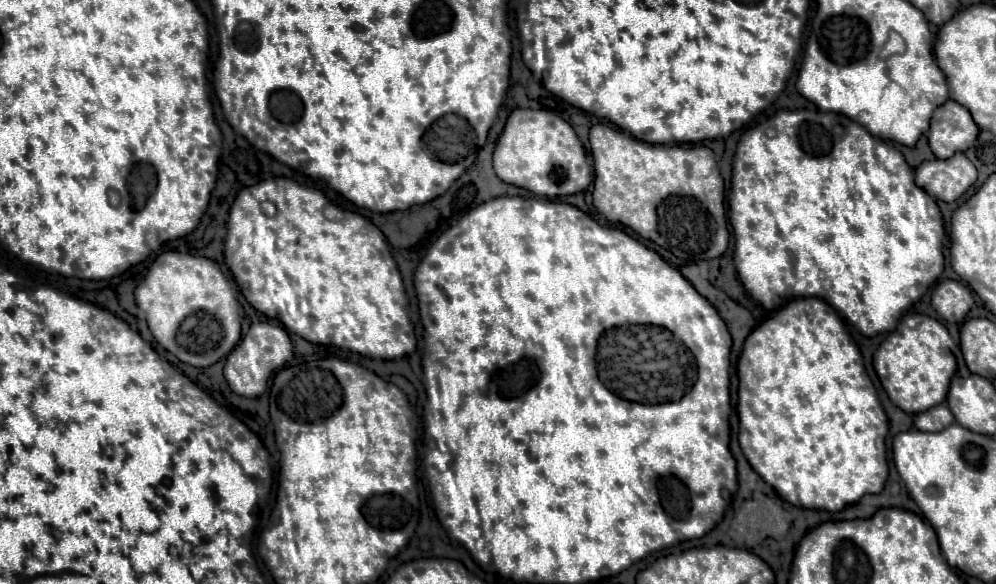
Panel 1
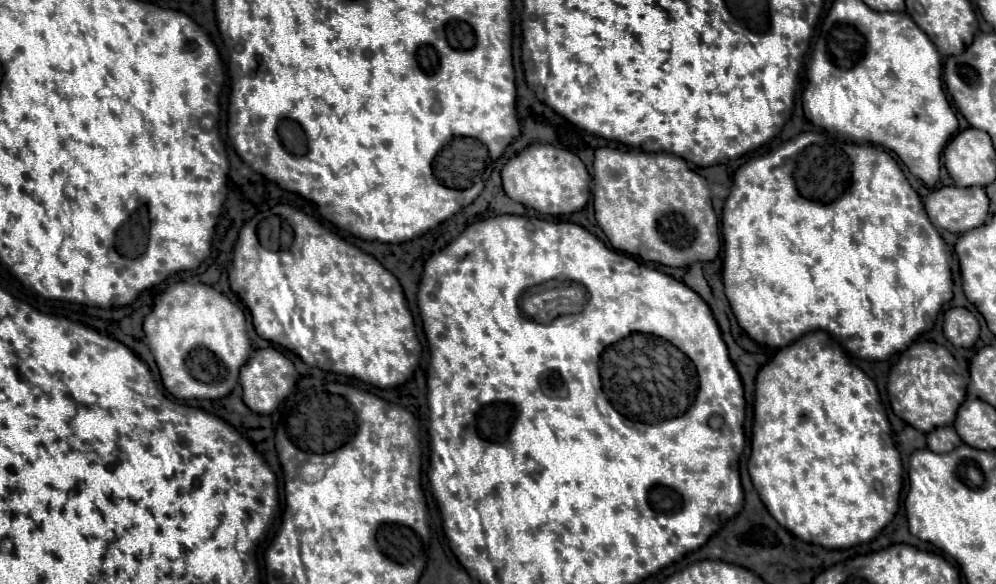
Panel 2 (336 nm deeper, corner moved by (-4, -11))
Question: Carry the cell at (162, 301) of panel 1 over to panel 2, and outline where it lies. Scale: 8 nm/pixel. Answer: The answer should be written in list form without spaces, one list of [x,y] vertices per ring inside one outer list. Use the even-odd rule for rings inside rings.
[[[178,281],[170,285],[156,301],[150,315],[144,319],[144,333],[148,339],[148,347],[154,355],[154,361],[160,369],[160,377],[164,387],[178,399],[220,399],[226,397],[236,381],[240,367],[248,361],[250,339],[246,335],[246,319],[244,311],[234,305],[226,295],[218,293],[210,285],[192,285],[186,281]]]

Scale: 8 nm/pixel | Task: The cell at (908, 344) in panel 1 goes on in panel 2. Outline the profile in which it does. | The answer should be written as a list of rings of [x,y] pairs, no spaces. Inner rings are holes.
[[[918,341],[908,347],[908,351],[900,353],[888,378],[888,397],[894,413],[902,421],[924,433],[952,425],[956,411],[966,397],[966,391],[954,377],[954,369],[956,359],[952,357],[952,353],[934,341]]]

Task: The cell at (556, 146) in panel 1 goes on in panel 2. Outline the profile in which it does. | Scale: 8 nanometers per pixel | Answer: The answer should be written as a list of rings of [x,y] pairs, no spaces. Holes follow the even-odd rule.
[[[530,145],[502,169],[506,195],[544,215],[568,215],[580,211],[588,201],[588,183],[590,175],[578,155],[552,145]]]

